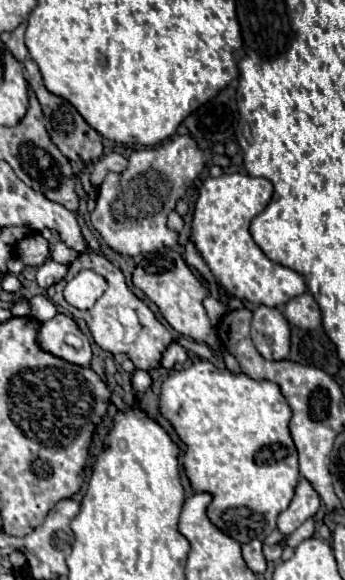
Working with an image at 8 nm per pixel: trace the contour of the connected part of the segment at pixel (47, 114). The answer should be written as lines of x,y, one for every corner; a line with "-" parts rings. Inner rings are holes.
26,59
24,61
24,69
28,73
28,83
30,87
34,89
40,105
42,105
42,111
44,111
44,121
46,121
46,129
52,137
52,141
58,145
58,149
70,159
70,161
96,161
102,157
102,137
82,119
82,115
62,97
50,93
44,83
42,83
42,75
40,75
40,69
38,65
32,61
32,59

